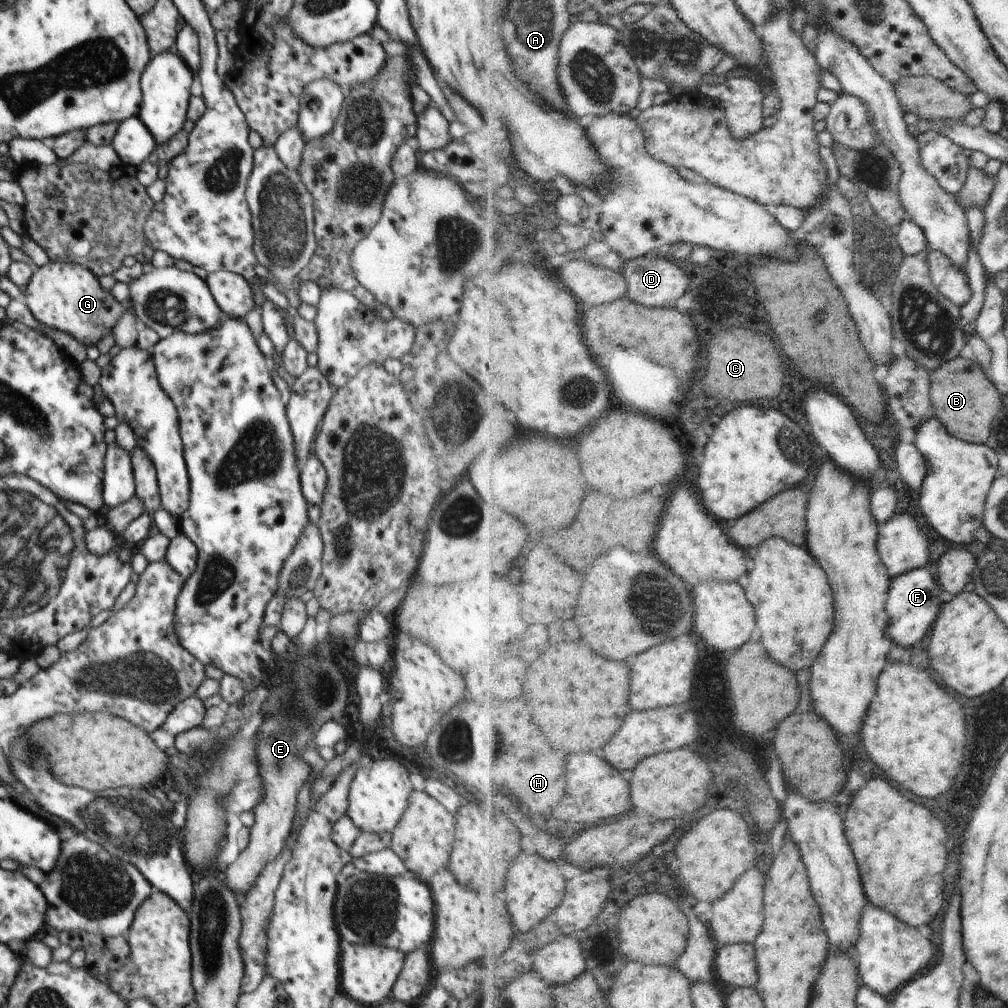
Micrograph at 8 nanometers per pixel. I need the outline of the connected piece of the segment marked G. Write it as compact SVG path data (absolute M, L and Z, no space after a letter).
M50 261L49 264L38 267L32 274L28 285L24 288L24 303L30 309L34 319L46 326L60 330L65 335L70 335L83 345L90 347L96 345L104 335L110 333L125 309L110 294L102 289L98 278L88 268L80 264L69 262L60 263Z

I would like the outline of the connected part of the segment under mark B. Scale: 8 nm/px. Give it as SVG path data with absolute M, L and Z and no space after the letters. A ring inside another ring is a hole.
M964 353L930 372L929 380L931 415L935 416L952 437L968 443L986 445L992 430L990 425L1002 404L1001 395L987 373Z

